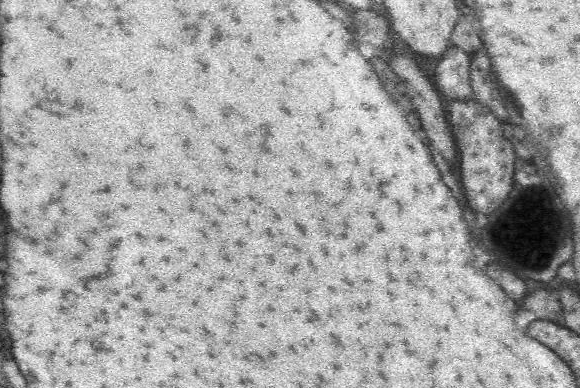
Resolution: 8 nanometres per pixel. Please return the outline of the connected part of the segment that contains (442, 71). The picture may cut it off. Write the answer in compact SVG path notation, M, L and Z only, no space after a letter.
M453 46L444 51L435 69L438 91L450 99L473 99L471 86L471 55Z

